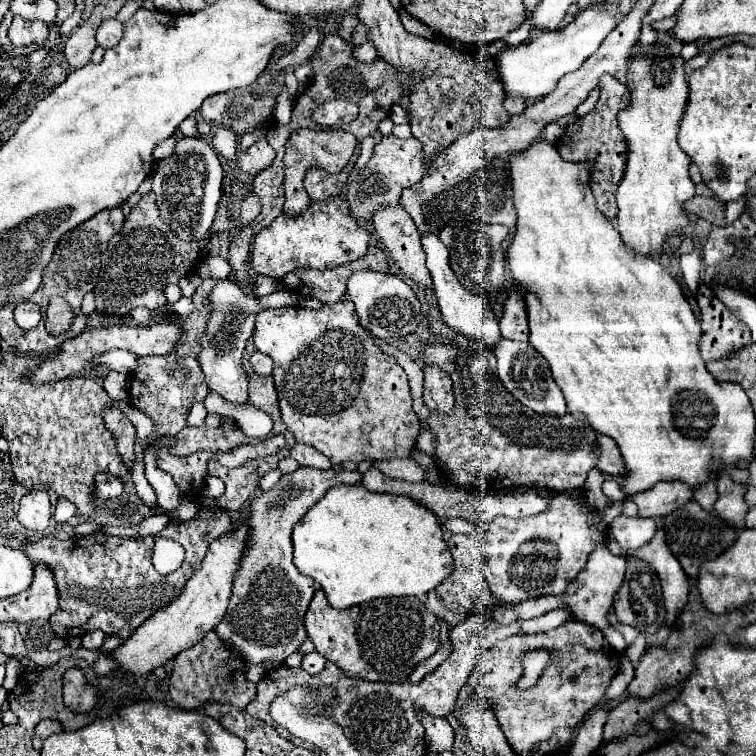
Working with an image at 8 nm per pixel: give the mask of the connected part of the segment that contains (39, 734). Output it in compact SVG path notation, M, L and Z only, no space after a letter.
M43 719L37 727L35 727L35 733L33 733L33 749L41 749L41 745L43 745L43 741L49 737L49 735L53 735L53 733L59 733L59 731L63 731L63 727L61 727L61 723L59 721L51 721L51 719Z

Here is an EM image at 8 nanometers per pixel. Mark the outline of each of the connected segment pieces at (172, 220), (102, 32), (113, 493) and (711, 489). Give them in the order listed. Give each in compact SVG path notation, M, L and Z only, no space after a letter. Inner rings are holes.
M181 137L173 155L157 161L151 181L161 221L165 221L183 241L203 241L211 229L221 197L223 171L215 149L201 137Z
M107 19L97 29L97 45L103 49L111 49L121 41L121 35L123 35L123 25L117 19Z
M97 473L95 485L97 485L95 495L97 495L99 499L115 499L115 497L119 497L119 495L123 493L123 483L121 483L121 479L117 479L117 477L107 477L105 473Z
M709 479L709 483L703 483L695 489L695 499L697 503L707 509L707 511L713 511L713 505L717 501L717 491L715 491L715 479Z

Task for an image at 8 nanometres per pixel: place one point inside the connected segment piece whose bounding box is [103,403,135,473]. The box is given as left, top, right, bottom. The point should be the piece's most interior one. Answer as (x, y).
(120, 427)

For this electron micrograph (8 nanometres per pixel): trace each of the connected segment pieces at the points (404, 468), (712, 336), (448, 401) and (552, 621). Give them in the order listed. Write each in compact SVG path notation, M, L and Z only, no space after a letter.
M391 459L391 461L381 461L375 465L383 475L391 479L403 479L403 481L423 481L425 479L425 469L417 465L411 459Z
M701 285L697 291L697 303L701 309L701 339L699 353L705 363L717 361L717 357L729 357L733 349L743 349L751 345L749 327L733 317L707 285Z
M423 363L421 369L425 373L425 389L423 389L425 405L431 411L449 413L455 403L453 389L451 389L451 377L443 369L437 369L437 365Z
M563 607L563 609L549 611L549 613L535 617L535 619L521 621L521 629L523 629L523 633L545 633L545 631L551 631L551 629L567 623L569 619L571 619L571 611Z

